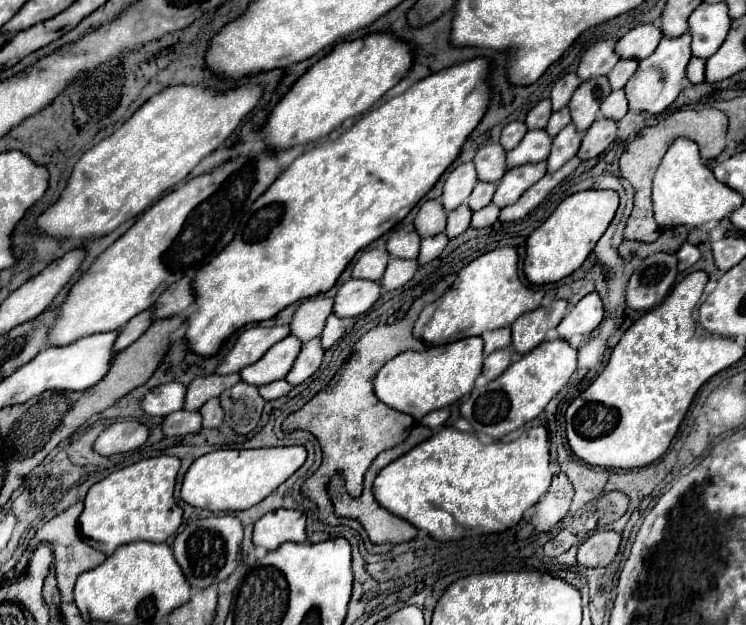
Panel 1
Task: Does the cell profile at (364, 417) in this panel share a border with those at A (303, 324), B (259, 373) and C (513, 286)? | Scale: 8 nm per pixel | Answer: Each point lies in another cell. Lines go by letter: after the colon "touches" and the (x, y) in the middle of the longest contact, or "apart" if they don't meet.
A: apart
B: apart
C: touches (414, 325)

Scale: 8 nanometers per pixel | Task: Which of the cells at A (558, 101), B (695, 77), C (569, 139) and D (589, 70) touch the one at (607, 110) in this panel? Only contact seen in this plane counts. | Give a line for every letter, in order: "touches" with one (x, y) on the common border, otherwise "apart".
A: apart
B: apart
C: apart
D: apart

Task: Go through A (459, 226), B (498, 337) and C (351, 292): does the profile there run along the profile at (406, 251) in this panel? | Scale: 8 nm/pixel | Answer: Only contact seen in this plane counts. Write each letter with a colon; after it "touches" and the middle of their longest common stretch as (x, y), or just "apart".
A: apart
B: apart
C: apart

